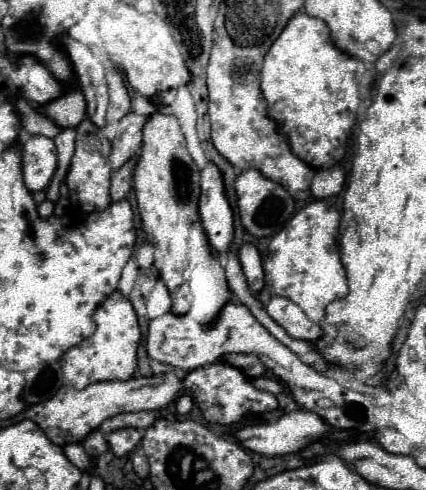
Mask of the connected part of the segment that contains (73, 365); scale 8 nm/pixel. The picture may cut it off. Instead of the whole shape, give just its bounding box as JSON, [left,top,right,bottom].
[61,292,141,390]

